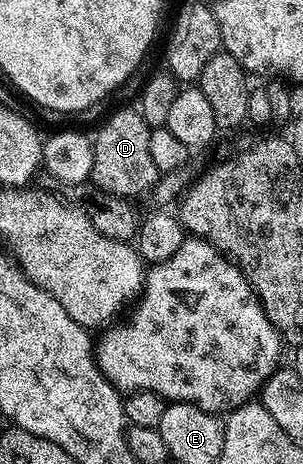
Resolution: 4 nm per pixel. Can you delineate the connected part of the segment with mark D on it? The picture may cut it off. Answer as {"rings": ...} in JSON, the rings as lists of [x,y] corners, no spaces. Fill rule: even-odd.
{"rings":[[[138,109],[119,110],[103,122],[103,127],[93,134],[93,168],[90,181],[99,190],[124,200],[135,200],[138,194],[151,190],[161,178],[157,164],[149,152],[152,127],[145,124]]]}

